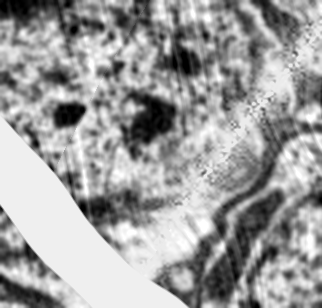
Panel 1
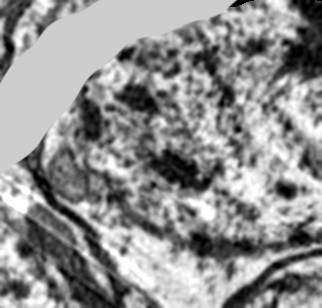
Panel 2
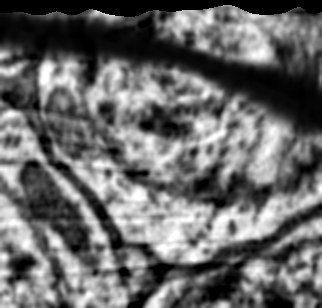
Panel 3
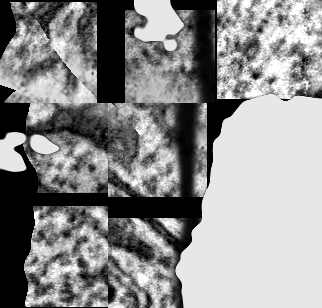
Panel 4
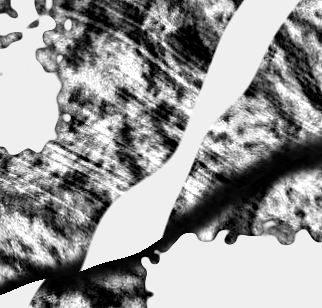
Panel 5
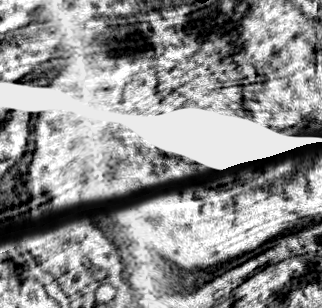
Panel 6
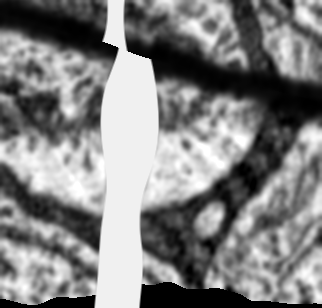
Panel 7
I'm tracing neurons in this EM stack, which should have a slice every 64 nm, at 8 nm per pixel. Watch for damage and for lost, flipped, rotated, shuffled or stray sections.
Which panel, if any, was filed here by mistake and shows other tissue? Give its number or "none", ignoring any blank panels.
none

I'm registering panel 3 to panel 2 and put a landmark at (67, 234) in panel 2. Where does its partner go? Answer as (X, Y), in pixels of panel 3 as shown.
(67, 200)

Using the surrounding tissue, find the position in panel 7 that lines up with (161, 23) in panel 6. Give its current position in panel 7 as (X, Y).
(141, 24)

